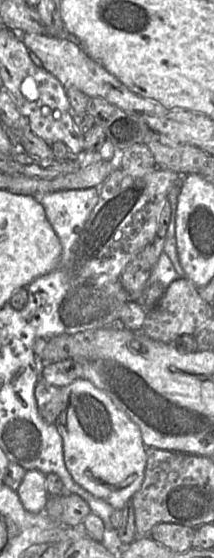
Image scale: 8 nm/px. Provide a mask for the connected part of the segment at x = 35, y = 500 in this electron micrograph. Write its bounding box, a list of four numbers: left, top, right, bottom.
[17,470,49,513]

